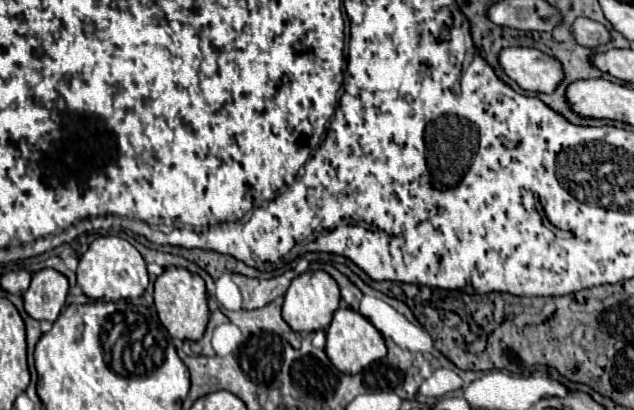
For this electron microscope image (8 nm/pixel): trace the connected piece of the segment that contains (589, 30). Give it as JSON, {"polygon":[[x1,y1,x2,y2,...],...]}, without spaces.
{"polygon":[[578,17,572,23,572,35,586,49,596,49,598,45,610,41,606,27,600,23,594,23,592,19,586,19,586,17]]}

